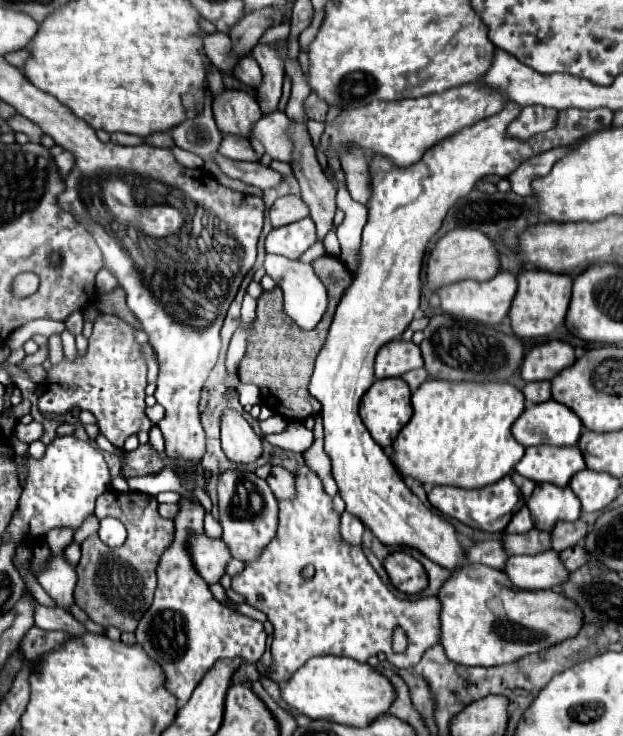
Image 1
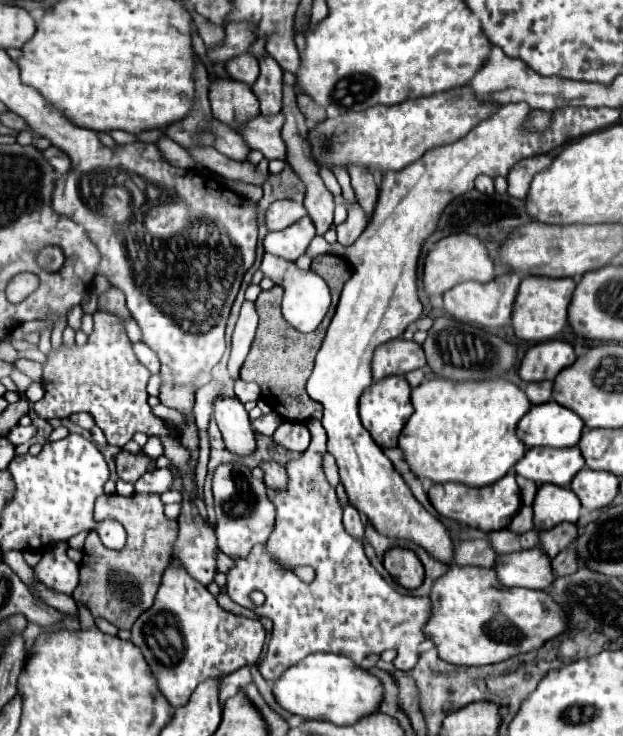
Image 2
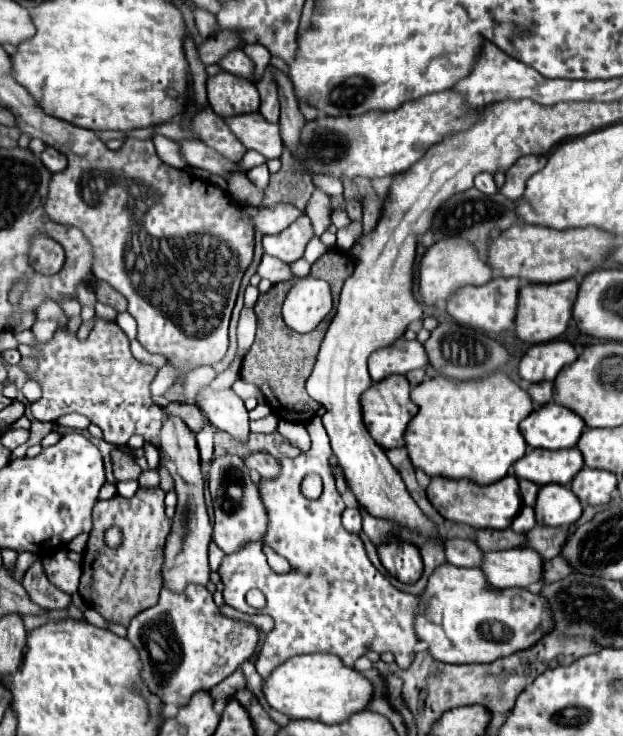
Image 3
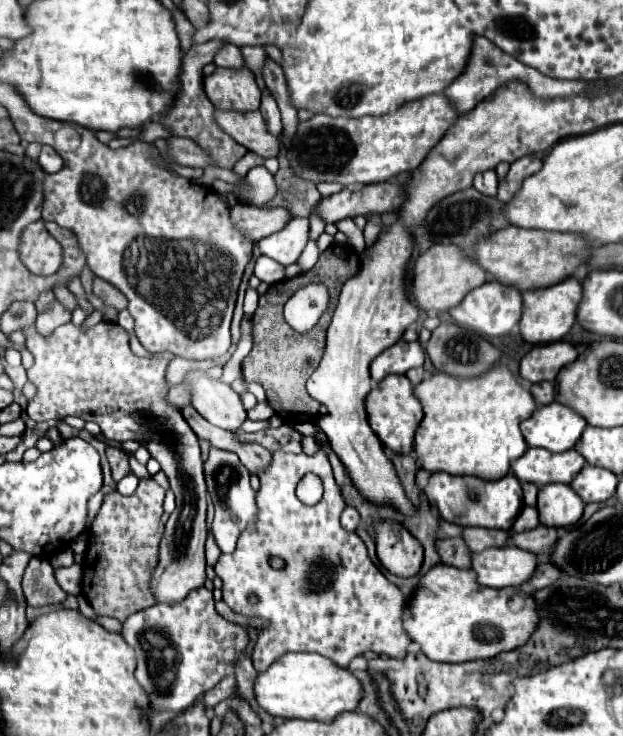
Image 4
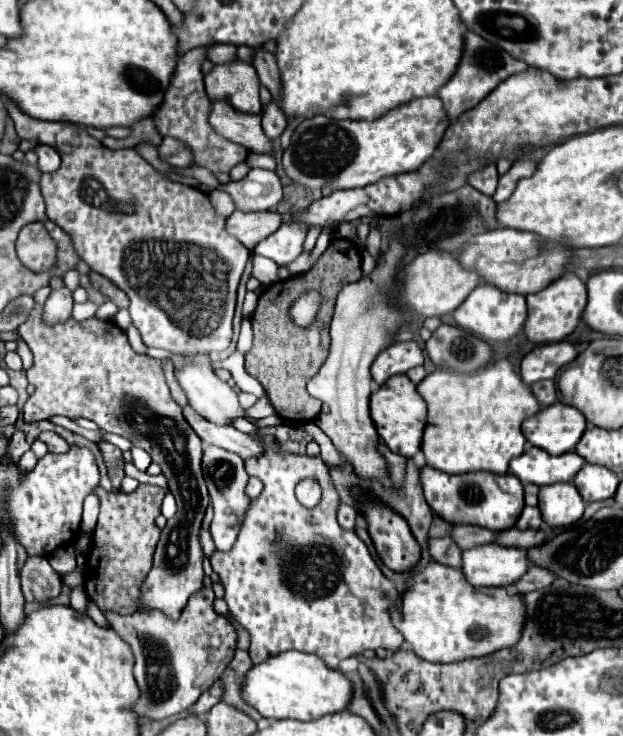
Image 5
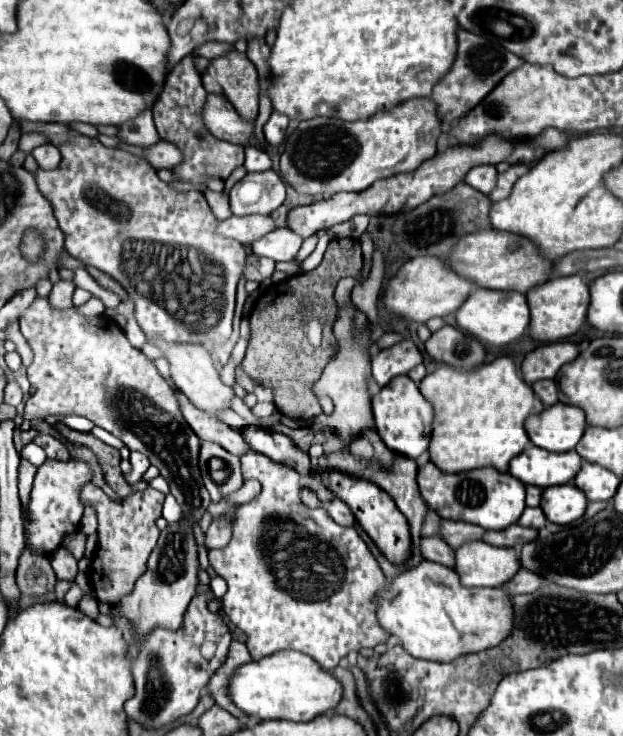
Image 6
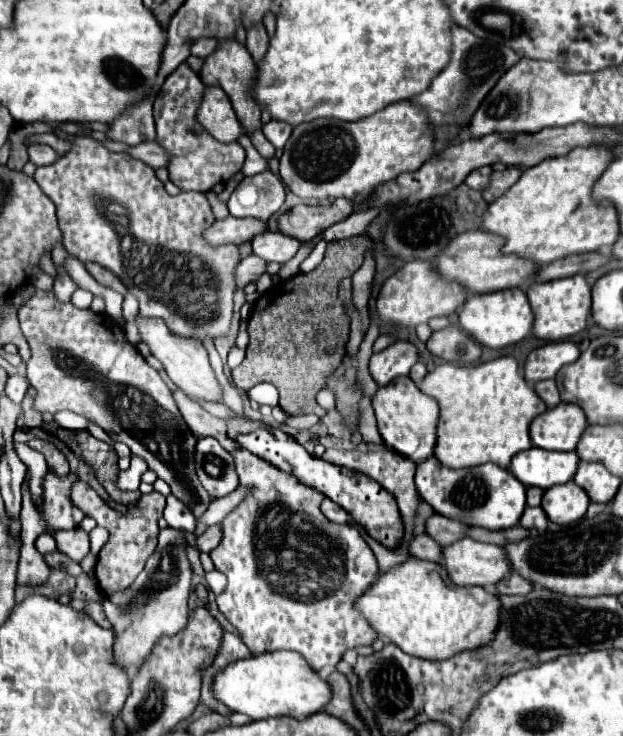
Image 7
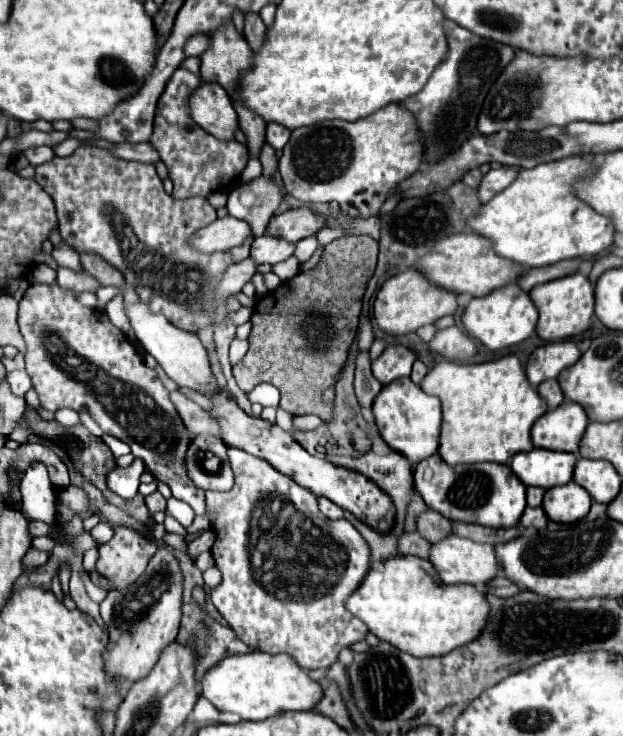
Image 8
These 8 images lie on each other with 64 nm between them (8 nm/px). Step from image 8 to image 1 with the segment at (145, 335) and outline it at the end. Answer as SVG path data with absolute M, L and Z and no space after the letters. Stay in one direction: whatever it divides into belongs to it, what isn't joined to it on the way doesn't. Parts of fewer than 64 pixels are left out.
M236 410L222 416L222 450L236 464L252 464L262 456L262 438Z

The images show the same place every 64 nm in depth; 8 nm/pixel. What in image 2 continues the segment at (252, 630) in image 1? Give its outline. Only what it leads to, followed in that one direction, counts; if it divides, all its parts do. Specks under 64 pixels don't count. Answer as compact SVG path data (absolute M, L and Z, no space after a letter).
M170 560L170 564L162 574L162 582L156 592L152 608L148 608L132 628L132 642L142 650L146 662L150 664L158 680L160 692L170 700L174 708L184 706L190 694L196 690L196 686L206 678L220 678L246 664L256 664L264 648L264 638L266 630L260 624L260 620L250 620L222 610L216 598L206 590L206 586L188 576L188 572L178 560Z

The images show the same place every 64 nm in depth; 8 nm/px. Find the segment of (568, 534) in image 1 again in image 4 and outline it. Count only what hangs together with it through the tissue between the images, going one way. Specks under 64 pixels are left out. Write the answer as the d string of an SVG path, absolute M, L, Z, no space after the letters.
M538 526L534 530L528 532L520 532L520 534L512 534L512 544L534 552L534 554L546 554L550 556L554 546L558 542L558 530L556 528L548 528L548 526Z

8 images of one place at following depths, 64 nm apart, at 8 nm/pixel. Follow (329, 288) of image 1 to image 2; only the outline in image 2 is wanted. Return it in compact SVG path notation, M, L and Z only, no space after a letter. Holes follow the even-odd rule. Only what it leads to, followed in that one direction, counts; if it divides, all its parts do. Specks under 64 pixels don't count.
M322 254L322 256L316 256L316 274L322 276L326 280L326 284L330 286L332 306L336 306L338 298L340 298L340 292L342 292L342 286L352 276L350 264L340 256ZM274 286L268 292L260 292L260 296L256 300L256 310L258 310L260 322L258 322L258 330L256 330L256 338L252 342L250 354L242 364L240 378L244 382L256 382L262 390L262 400L266 400L268 406L274 408L276 412L284 414L284 410L288 410L290 406L296 406L294 410L300 410L300 418L308 418L314 402L306 394L306 380L312 374L314 356L320 350L320 344L326 336L326 328L328 328L334 312L330 310L326 314L326 318L316 328L316 332L302 334L284 320L282 312L280 312L280 302L282 302L280 286ZM302 412L306 412L306 414L302 416Z

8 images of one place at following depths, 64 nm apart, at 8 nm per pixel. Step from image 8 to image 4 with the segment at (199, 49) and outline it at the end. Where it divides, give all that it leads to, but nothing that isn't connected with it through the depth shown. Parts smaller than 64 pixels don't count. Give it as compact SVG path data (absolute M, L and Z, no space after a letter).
M226 44L214 58L214 64L216 66L222 66L222 68L244 68L244 58L242 58L242 52L238 46L232 46L232 44Z

